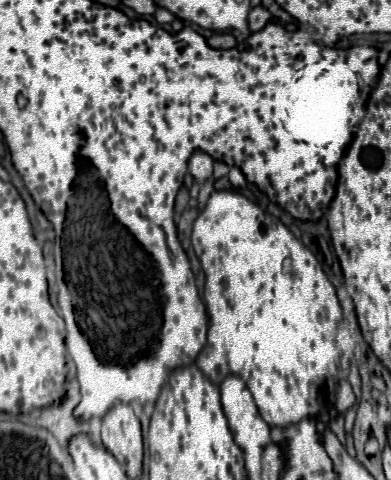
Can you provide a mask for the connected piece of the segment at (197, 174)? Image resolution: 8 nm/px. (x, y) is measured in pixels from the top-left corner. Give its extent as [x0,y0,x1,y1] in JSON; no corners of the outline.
[188,150,214,184]

